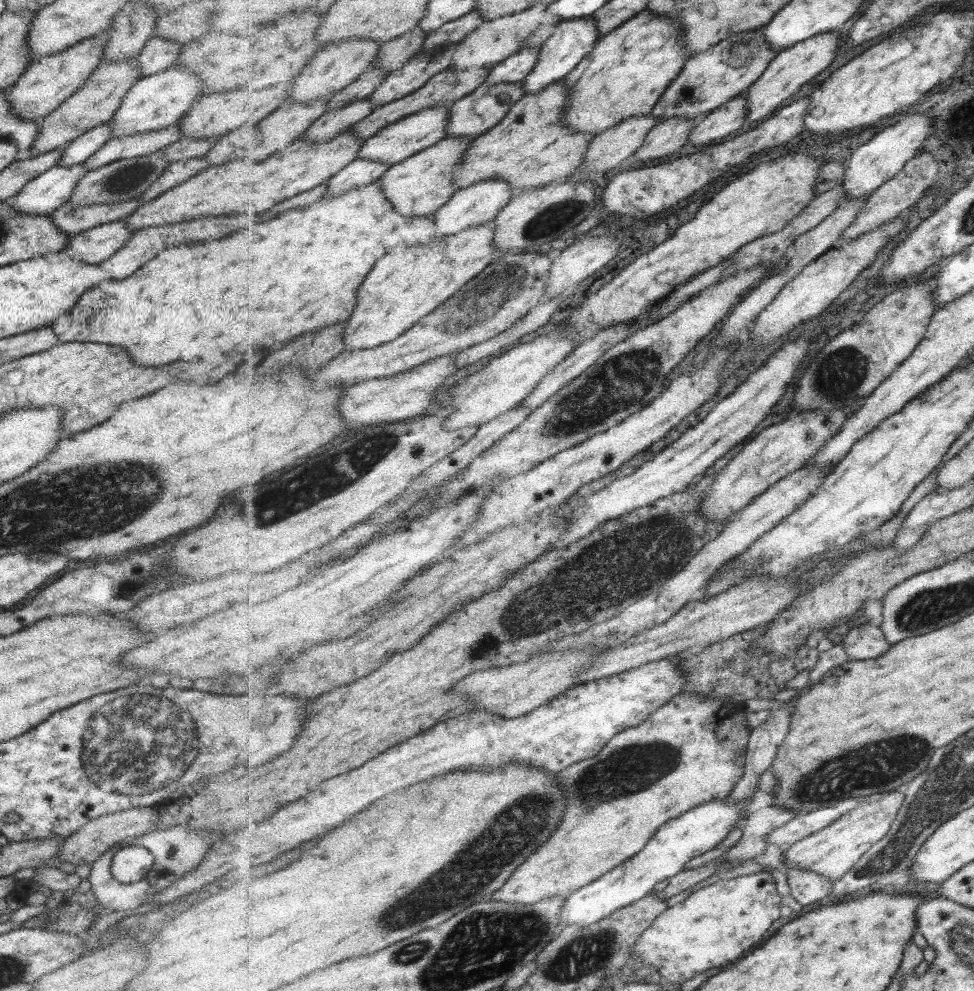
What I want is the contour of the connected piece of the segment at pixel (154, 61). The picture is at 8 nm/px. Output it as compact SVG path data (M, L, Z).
M150 37L140 53L135 56L141 78L167 70L180 55L182 44L168 41L159 37Z

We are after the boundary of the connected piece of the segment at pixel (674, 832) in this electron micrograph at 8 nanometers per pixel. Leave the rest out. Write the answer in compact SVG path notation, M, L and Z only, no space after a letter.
M729 798L715 799L688 810L679 818L671 819L654 835L654 838L645 845L645 848L629 861L622 862L610 873L604 874L590 885L583 886L573 894L566 897L566 903L562 910L562 920L565 926L581 925L589 926L604 918L610 917L616 910L629 906L632 902L641 900L659 884L661 880L673 878L683 872L683 866L717 848L722 840L729 836L735 825L742 818L742 812L749 803L732 803Z

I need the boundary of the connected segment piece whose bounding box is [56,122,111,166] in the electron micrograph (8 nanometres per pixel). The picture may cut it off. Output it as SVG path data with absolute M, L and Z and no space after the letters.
M109 122L98 124L92 130L68 142L64 146L56 165L69 166L83 163L110 139L111 128L109 126Z

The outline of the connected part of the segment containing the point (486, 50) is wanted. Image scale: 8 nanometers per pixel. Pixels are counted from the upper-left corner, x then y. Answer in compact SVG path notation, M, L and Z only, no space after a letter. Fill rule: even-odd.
M537 4L512 15L485 21L459 43L451 69L453 71L490 70L498 62L509 58L522 48L541 48L544 42L553 36L556 26L561 21L561 17L548 13L546 4Z

